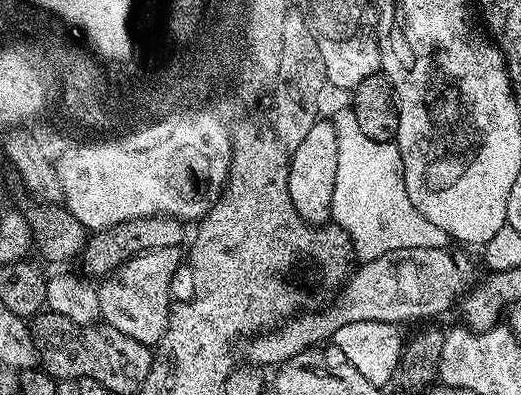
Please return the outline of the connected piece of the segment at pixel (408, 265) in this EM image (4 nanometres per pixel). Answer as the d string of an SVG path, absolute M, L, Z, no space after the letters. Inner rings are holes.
M411 247L387 251L387 255L379 255L374 261L358 264L343 286L338 305L329 303L316 311L306 311L258 336L249 349L248 360L258 367L280 366L303 350L328 342L333 333L347 323L402 323L416 317L435 319L433 317L443 312L453 300L454 304L471 285L468 263L460 261L451 250L449 247Z

